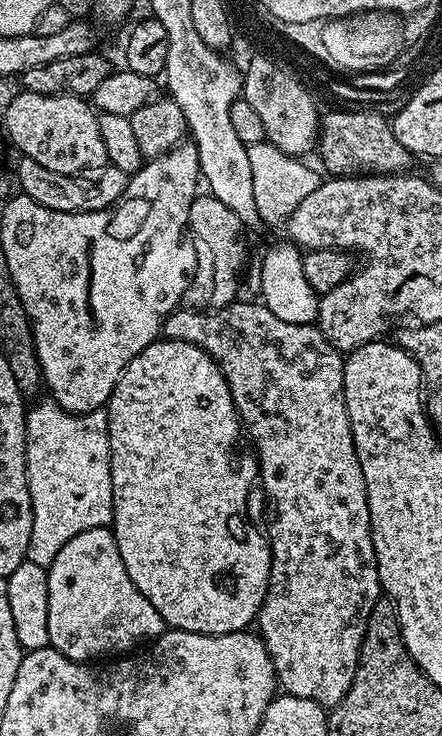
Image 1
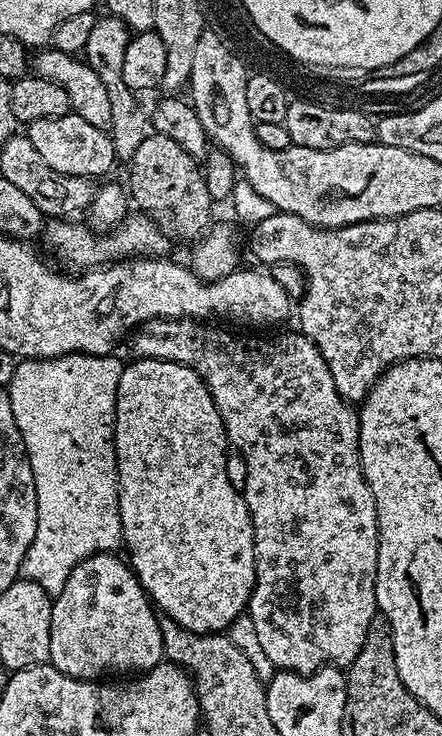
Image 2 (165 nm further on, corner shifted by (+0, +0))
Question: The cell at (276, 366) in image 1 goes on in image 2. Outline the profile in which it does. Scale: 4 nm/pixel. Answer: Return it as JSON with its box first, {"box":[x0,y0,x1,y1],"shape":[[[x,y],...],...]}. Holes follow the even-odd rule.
{"box":[131,318,378,674],"shape":[[[154,318],[143,320],[131,333],[132,356],[137,360],[169,360],[178,362],[187,368],[193,368],[200,375],[202,382],[210,390],[214,398],[214,406],[218,406],[218,414],[228,433],[228,442],[233,449],[240,451],[244,459],[244,484],[242,495],[248,503],[248,511],[252,514],[254,526],[254,554],[256,555],[256,585],[248,600],[247,616],[254,622],[254,634],[258,634],[258,642],[270,658],[273,669],[286,672],[307,674],[317,672],[325,666],[335,666],[341,670],[358,658],[358,650],[362,650],[362,642],[366,642],[366,630],[370,630],[370,622],[378,615],[376,607],[376,567],[378,566],[378,518],[374,494],[366,482],[364,472],[360,469],[360,417],[357,409],[349,401],[338,394],[338,386],[334,386],[334,378],[330,378],[330,370],[322,358],[322,354],[299,331],[272,334],[248,334],[252,336],[235,336],[227,332],[227,327],[211,328],[211,323],[201,322],[195,318]]]}

